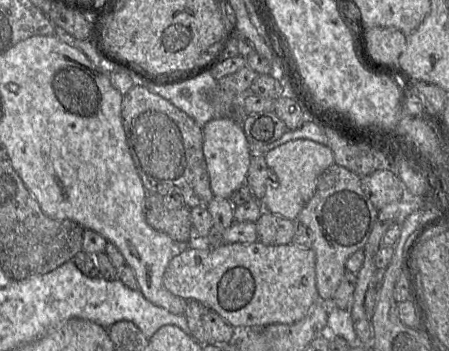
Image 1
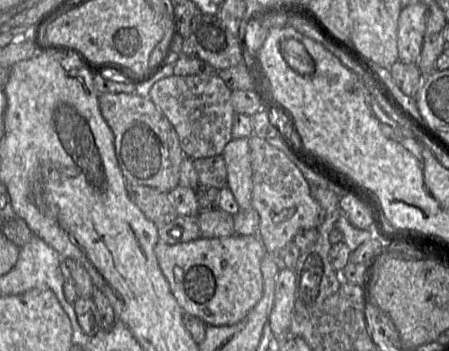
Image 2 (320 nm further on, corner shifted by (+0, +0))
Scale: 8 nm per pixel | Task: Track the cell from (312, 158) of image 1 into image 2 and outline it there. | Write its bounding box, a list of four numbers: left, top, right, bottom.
[221,138,252,208]

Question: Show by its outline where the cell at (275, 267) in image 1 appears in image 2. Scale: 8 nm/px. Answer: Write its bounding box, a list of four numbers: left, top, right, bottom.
[154,235,267,327]

